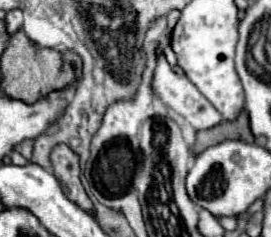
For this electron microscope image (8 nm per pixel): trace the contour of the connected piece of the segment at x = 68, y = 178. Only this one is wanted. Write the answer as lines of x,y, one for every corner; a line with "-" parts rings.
58,144
52,154
52,170
54,176
60,180
64,194
68,196
68,200
72,200
76,206
80,206
84,212
94,214
94,204
90,200
90,196
86,194
82,182
80,182
80,156
74,154
74,150
70,150
70,146
66,144

